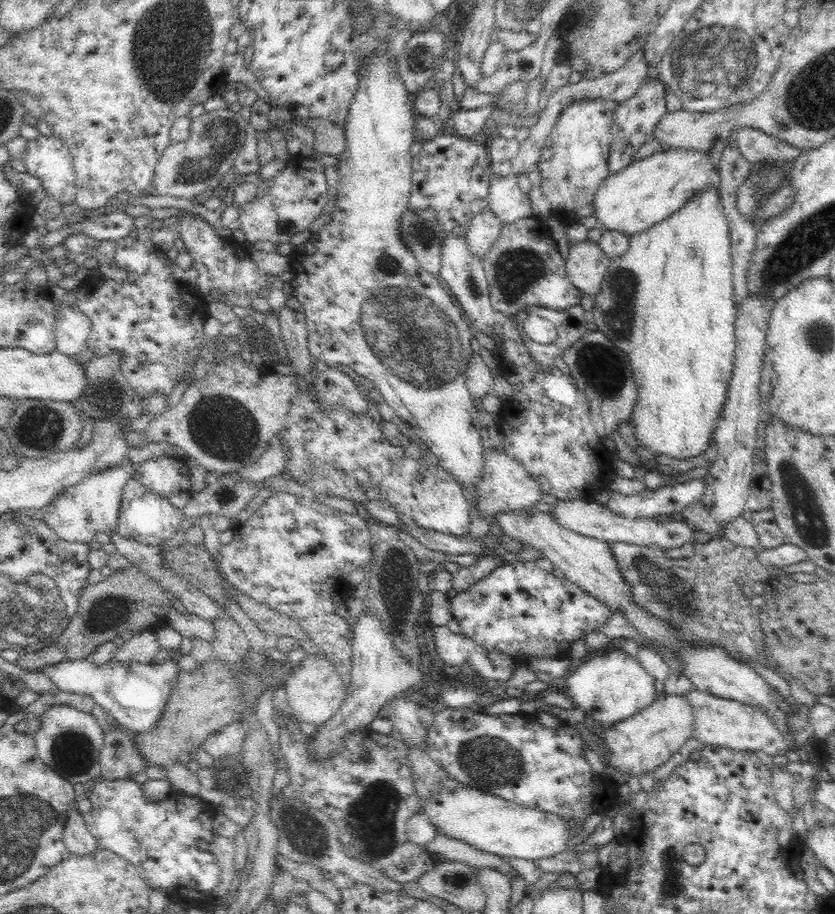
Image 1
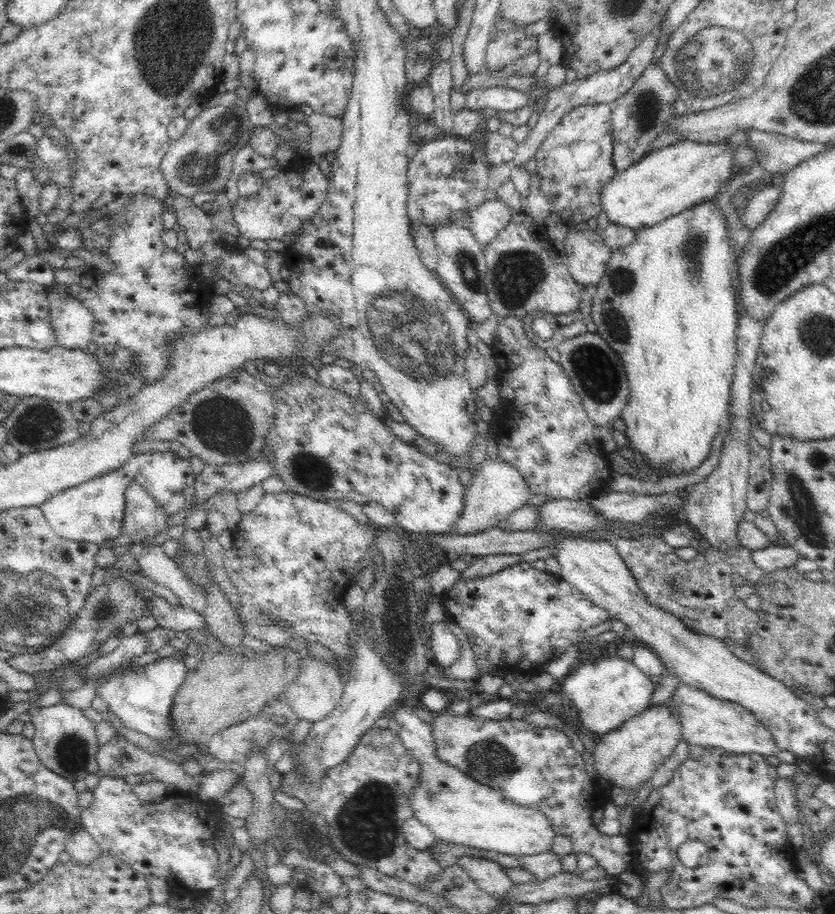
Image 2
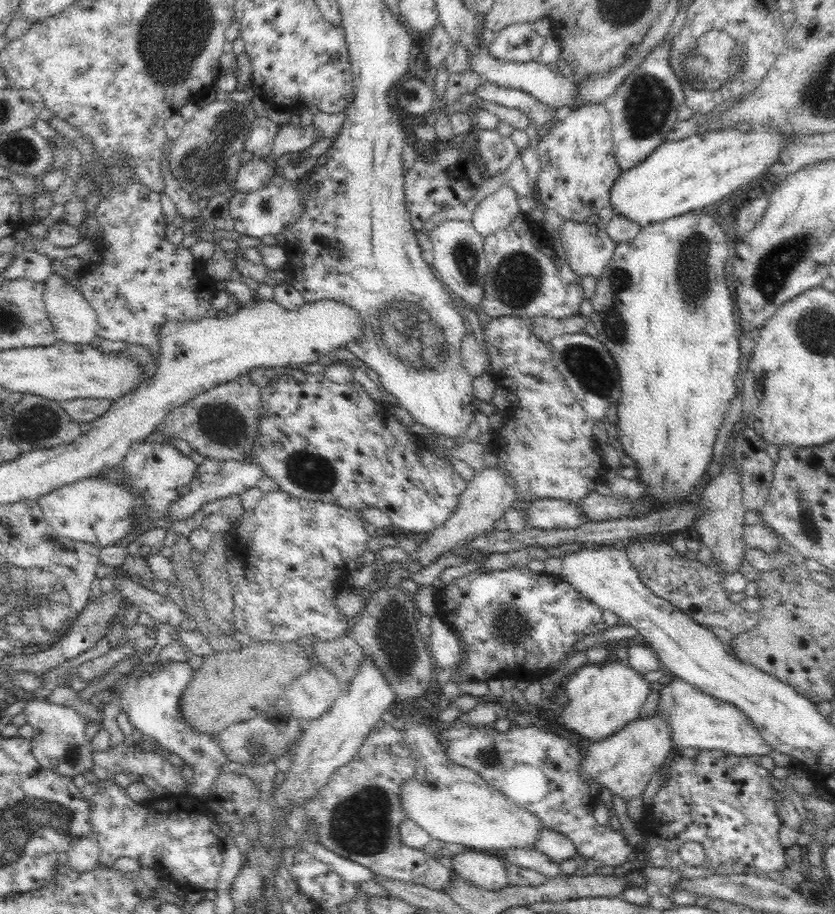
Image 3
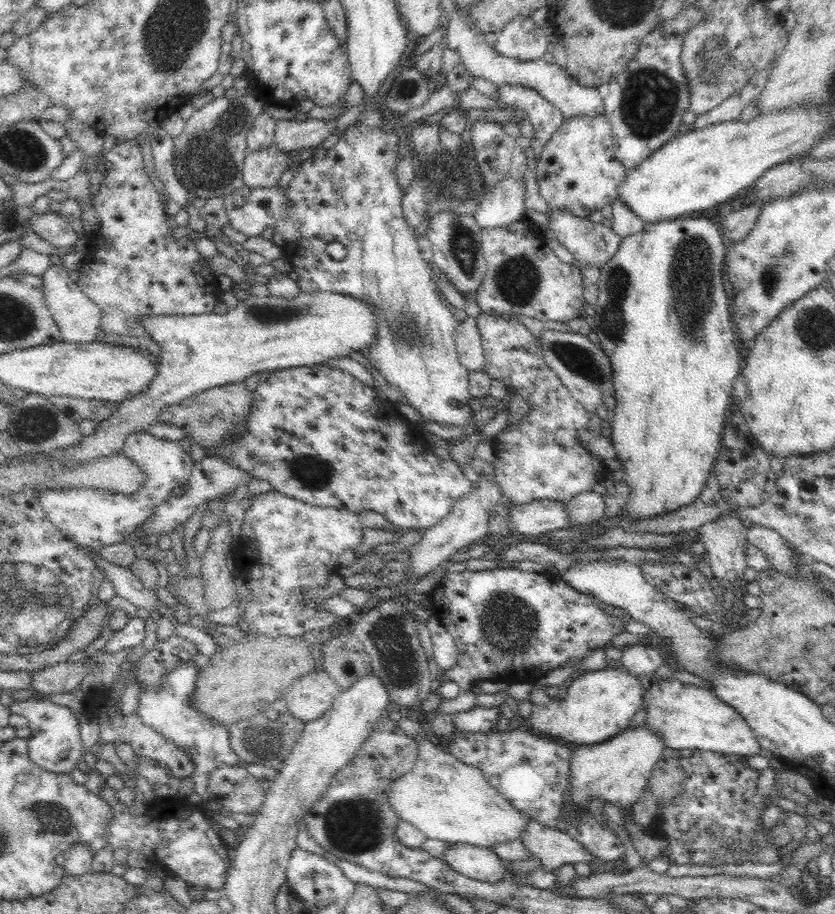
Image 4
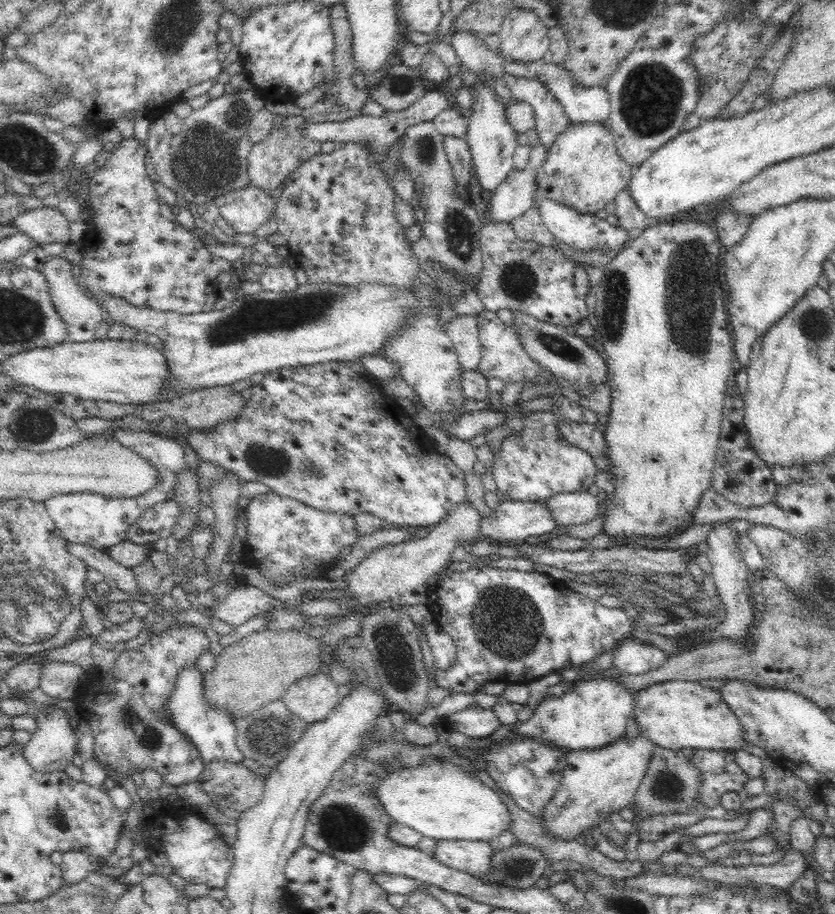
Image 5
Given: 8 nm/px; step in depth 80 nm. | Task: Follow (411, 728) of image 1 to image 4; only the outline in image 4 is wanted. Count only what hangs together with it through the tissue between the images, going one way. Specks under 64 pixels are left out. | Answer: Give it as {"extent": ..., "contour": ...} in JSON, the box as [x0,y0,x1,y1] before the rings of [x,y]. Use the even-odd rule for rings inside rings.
{"extent":[389,735,530,848],"contour":[[[433,735],[412,736],[418,747],[411,771],[397,778],[390,787],[389,804],[398,817],[424,833],[451,845],[460,843],[491,848],[506,841],[522,841],[530,818],[514,808],[476,767],[464,764],[443,748]]]}

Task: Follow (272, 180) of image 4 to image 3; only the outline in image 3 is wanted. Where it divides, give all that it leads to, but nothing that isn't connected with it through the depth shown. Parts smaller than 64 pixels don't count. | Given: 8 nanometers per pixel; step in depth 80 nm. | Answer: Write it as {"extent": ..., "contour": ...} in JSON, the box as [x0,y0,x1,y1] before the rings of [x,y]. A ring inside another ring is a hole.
{"extent":[234,157,274,193],"contour":[[[251,157],[237,172],[234,188],[242,193],[254,192],[266,186],[274,174],[274,161],[264,161],[262,157]]]}

